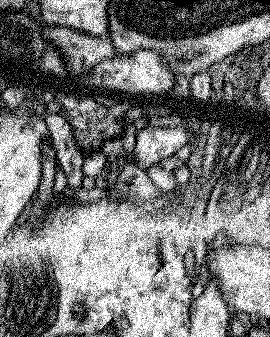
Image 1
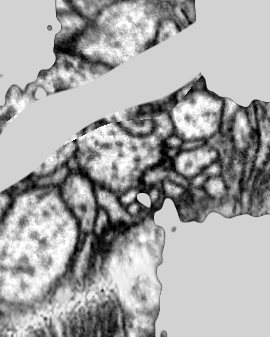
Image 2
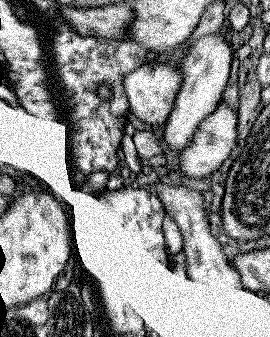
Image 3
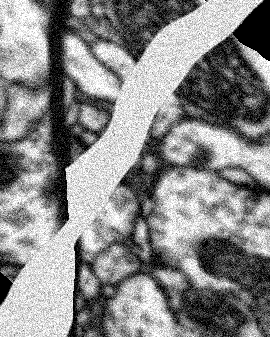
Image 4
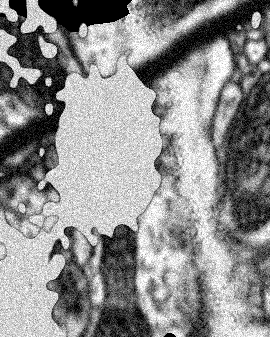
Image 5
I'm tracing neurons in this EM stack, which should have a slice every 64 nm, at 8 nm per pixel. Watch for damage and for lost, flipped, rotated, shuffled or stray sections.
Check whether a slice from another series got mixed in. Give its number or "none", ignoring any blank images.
none

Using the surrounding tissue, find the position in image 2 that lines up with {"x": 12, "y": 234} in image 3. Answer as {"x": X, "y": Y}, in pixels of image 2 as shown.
{"x": 3, "y": 240}

